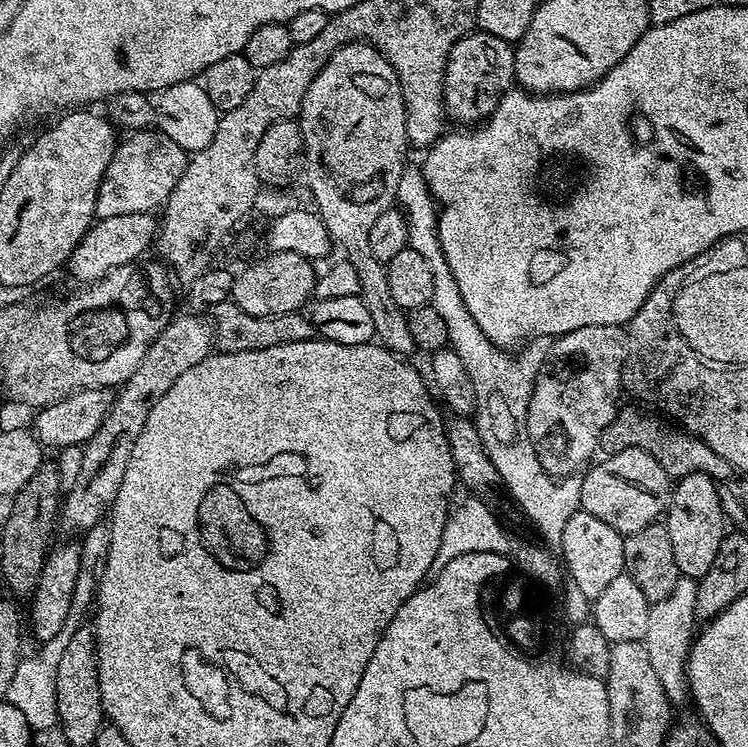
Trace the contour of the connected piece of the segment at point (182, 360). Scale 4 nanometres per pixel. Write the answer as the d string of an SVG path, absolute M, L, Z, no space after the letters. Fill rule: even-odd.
M179 316L168 321L168 325L158 334L158 338L154 338L150 350L146 350L142 362L138 362L138 370L130 374L125 384L119 385L118 395L113 399L112 409L106 414L102 426L98 426L94 438L90 438L88 443L83 445L82 467L78 470L78 478L74 478L74 486L66 490L58 513L58 524L61 529L69 528L72 532L83 534L109 515L114 498L118 494L118 486L122 486L122 474L126 474L126 462L130 462L134 442L138 442L138 434L142 434L142 426L146 426L146 418L150 410L154 410L154 402L158 402L158 398L162 398L162 394L166 394L166 390L170 390L170 386L174 386L174 382L182 378L182 374L190 370L190 366L198 366L198 362L212 355L214 337L211 323L205 317L203 320L200 316Z

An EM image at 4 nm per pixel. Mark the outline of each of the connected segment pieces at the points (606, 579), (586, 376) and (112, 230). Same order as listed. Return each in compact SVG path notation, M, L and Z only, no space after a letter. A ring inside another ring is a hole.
M583 510L576 512L570 522L566 522L566 530L562 530L562 538L558 545L562 553L562 564L566 569L567 579L582 594L586 594L588 600L594 601L614 578L625 575L624 567L624 537L616 532L606 522L594 518L594 514L586 514Z
M603 324L582 326L574 330L574 333L576 336L571 336L568 332L568 340L560 340L560 348L554 348L556 360L552 360L552 364L544 364L541 368L539 376L536 377L540 388L535 385L532 387L528 407L528 433L538 454L538 462L551 476L557 478L579 473L597 455L595 452L600 448L602 430L616 417L618 405L621 403L619 400L624 371L625 329L619 324Z
M139 212L138 214L114 214L114 218L99 218L88 229L88 233L80 240L80 245L72 251L72 256L66 265L67 271L72 271L72 276L80 282L91 282L101 280L106 273L114 270L123 264L131 264L139 261L139 256L147 248L151 249L155 245L158 235L158 220L151 212Z

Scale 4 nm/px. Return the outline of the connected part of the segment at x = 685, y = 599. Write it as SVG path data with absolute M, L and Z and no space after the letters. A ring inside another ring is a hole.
M688 577L678 580L671 596L650 606L649 625L643 638L653 671L657 675L662 690L664 690L671 707L678 708L688 704L690 693L688 690L688 656L692 648L692 641L696 637L698 621L694 610L697 601L698 582Z

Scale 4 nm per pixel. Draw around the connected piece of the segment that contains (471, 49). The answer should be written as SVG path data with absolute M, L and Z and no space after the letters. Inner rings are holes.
M479 30L466 33L450 50L444 71L444 111L460 126L476 126L488 119L506 92L513 91L516 71L513 45Z

